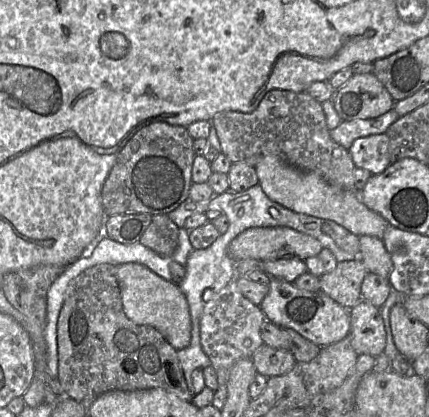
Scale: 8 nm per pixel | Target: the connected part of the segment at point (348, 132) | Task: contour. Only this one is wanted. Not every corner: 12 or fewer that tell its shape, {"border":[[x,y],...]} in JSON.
{"border":[[390,109],[376,118],[342,121],[329,130],[349,150],[360,137],[385,133],[398,118]]}

